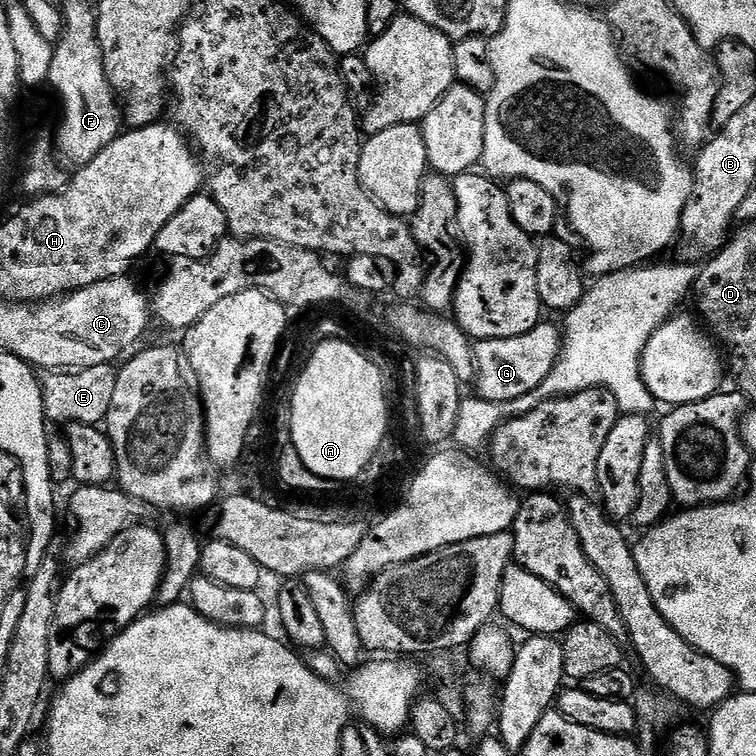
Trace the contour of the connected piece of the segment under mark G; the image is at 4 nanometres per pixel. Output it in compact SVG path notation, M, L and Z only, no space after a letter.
M547 322L535 324L526 334L518 334L514 338L494 338L478 340L474 344L476 350L475 391L481 400L490 402L510 402L514 398L522 398L522 394L530 394L530 390L538 390L542 382L554 370L560 357L562 332Z

